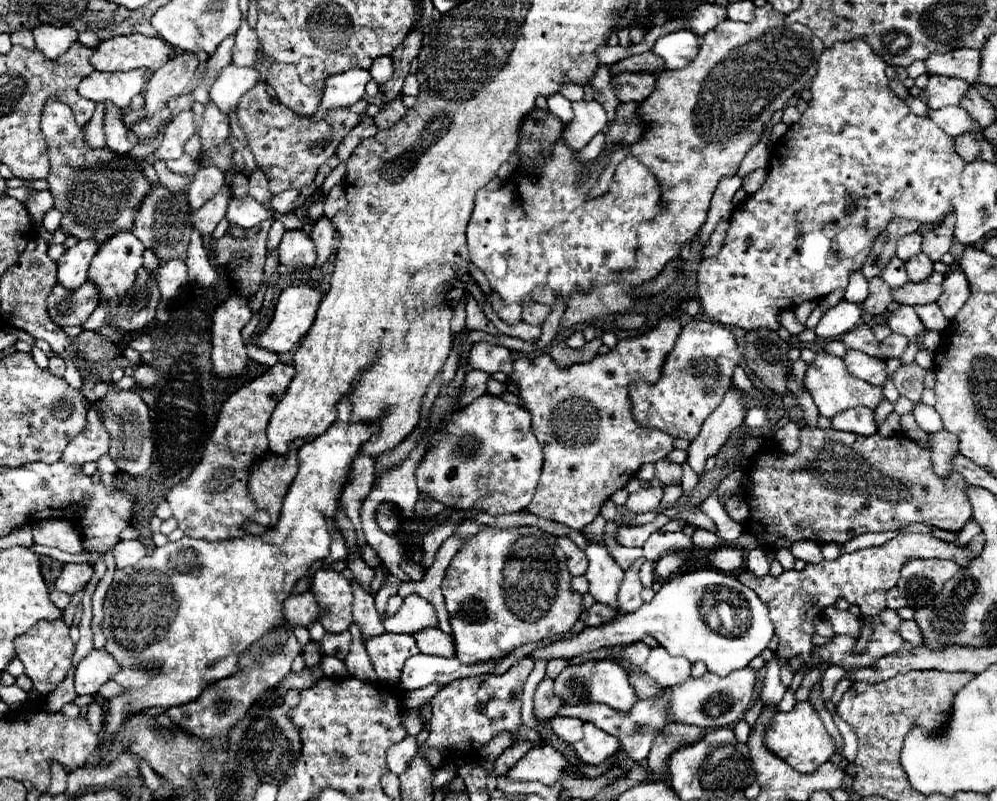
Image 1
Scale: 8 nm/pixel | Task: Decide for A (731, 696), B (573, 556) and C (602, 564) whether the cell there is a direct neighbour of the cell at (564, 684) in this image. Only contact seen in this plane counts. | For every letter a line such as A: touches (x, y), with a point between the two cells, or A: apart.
A: touches (601, 702)
B: apart
C: apart

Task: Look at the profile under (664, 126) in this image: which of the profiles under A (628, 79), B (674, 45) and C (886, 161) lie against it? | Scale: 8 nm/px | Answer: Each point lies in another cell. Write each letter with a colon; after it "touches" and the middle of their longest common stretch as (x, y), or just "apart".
A: touches (651, 92)
B: touches (687, 64)
C: touches (816, 67)

